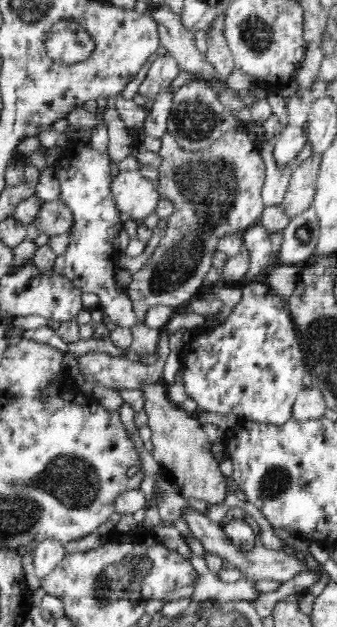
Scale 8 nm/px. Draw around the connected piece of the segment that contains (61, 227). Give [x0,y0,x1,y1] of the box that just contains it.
[35,198,73,237]

